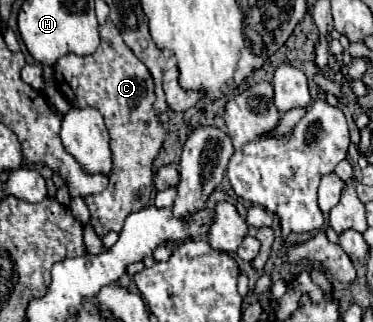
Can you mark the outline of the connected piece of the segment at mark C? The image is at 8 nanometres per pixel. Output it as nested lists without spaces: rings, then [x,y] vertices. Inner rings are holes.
[[[108,22],[106,28],[100,28],[102,44],[100,48],[86,56],[78,58],[68,54],[54,64],[54,84],[64,94],[64,98],[78,108],[96,108],[104,116],[104,124],[110,132],[110,150],[112,150],[112,172],[110,184],[100,194],[90,194],[84,198],[90,216],[92,228],[98,232],[120,232],[124,220],[130,212],[140,212],[150,204],[152,196],[152,162],[164,142],[164,130],[156,120],[152,102],[154,102],[154,82],[150,72],[122,42],[118,30]],[[76,86],[86,86],[82,94],[76,94]]]

